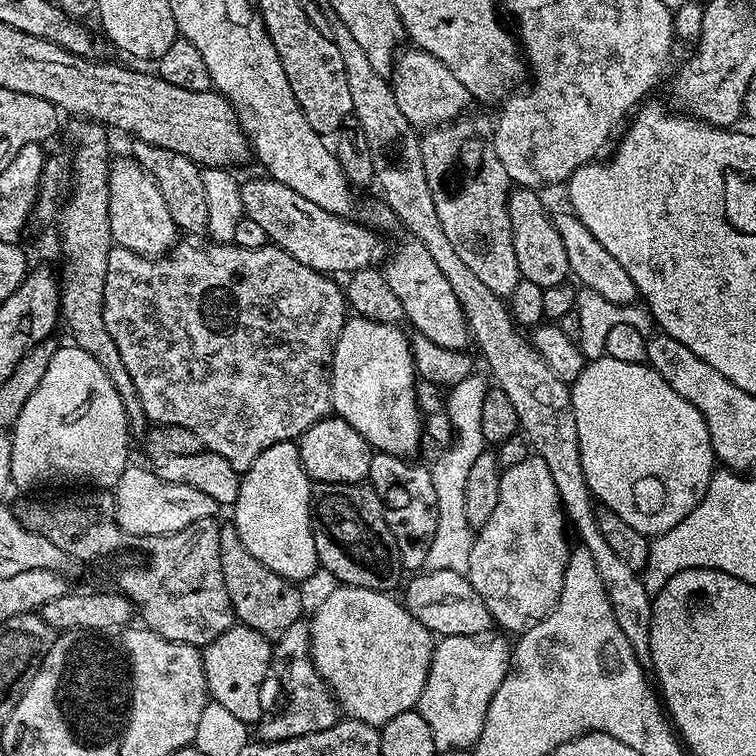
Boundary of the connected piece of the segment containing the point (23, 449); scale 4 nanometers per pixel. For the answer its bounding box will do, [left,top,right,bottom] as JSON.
[10,347,130,490]

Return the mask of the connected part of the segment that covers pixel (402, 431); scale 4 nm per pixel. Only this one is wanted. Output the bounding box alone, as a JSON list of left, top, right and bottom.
[330,315,422,457]

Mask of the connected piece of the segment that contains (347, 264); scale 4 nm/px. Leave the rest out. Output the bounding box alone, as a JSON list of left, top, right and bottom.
[239,178,380,274]

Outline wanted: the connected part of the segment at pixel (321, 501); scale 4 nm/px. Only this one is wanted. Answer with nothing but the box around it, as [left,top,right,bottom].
[312,483,401,593]

